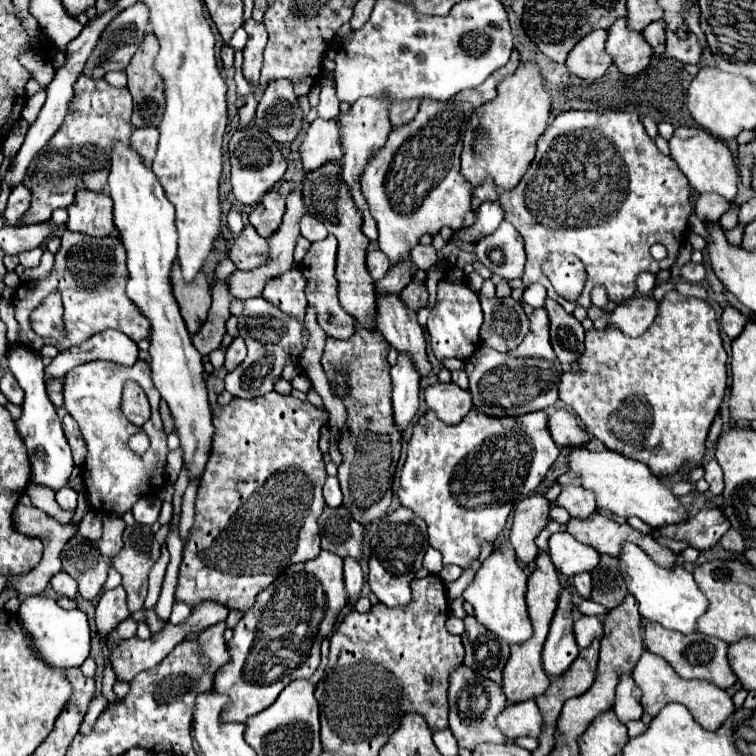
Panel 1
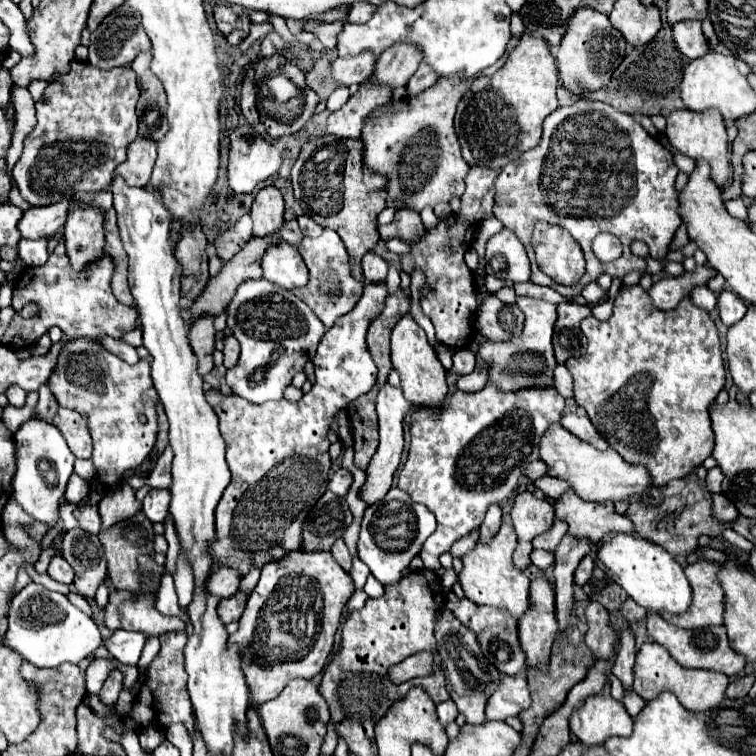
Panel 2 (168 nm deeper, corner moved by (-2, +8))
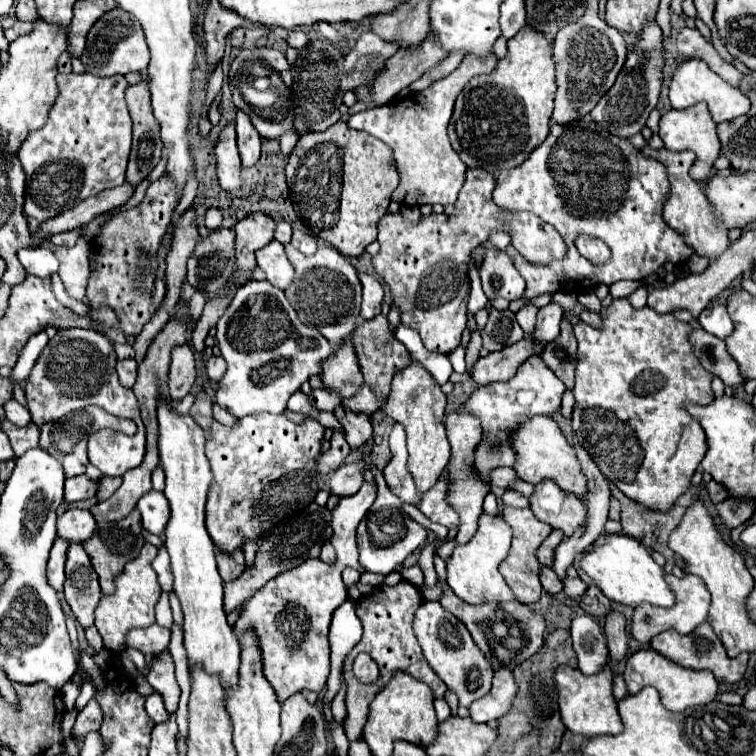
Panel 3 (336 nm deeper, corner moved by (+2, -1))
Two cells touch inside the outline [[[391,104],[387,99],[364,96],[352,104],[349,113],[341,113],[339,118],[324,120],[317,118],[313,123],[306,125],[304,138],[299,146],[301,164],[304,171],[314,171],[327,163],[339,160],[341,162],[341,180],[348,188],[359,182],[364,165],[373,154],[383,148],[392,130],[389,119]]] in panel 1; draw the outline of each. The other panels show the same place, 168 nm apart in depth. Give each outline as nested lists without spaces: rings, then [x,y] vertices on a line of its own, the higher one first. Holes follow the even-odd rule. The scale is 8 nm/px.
[[[364,96],[352,104],[349,113],[341,113],[338,118],[338,128],[341,136],[341,180],[348,188],[359,182],[364,165],[373,154],[383,148],[388,140],[388,134],[392,130],[389,119],[391,104],[387,99],[377,99],[376,97]]]
[[[317,118],[313,123],[306,125],[304,134],[299,154],[305,172],[314,171],[327,161],[340,161],[343,157],[337,118]]]

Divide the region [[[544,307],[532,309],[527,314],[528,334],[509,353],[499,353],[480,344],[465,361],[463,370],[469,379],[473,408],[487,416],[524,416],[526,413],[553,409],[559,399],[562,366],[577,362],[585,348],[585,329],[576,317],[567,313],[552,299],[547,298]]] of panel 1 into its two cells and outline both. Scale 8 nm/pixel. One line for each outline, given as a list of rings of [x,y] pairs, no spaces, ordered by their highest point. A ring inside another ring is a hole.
[[[547,298],[544,308],[549,315],[549,334],[554,354],[561,365],[577,362],[585,348],[585,329],[576,317],[567,313],[552,299]]]
[[[539,307],[527,314],[528,334],[509,353],[499,353],[480,344],[471,357],[465,361],[463,370],[469,379],[473,408],[487,416],[524,416],[526,413],[553,409],[559,399],[559,384],[563,375],[562,366],[554,354],[549,334],[547,309]]]

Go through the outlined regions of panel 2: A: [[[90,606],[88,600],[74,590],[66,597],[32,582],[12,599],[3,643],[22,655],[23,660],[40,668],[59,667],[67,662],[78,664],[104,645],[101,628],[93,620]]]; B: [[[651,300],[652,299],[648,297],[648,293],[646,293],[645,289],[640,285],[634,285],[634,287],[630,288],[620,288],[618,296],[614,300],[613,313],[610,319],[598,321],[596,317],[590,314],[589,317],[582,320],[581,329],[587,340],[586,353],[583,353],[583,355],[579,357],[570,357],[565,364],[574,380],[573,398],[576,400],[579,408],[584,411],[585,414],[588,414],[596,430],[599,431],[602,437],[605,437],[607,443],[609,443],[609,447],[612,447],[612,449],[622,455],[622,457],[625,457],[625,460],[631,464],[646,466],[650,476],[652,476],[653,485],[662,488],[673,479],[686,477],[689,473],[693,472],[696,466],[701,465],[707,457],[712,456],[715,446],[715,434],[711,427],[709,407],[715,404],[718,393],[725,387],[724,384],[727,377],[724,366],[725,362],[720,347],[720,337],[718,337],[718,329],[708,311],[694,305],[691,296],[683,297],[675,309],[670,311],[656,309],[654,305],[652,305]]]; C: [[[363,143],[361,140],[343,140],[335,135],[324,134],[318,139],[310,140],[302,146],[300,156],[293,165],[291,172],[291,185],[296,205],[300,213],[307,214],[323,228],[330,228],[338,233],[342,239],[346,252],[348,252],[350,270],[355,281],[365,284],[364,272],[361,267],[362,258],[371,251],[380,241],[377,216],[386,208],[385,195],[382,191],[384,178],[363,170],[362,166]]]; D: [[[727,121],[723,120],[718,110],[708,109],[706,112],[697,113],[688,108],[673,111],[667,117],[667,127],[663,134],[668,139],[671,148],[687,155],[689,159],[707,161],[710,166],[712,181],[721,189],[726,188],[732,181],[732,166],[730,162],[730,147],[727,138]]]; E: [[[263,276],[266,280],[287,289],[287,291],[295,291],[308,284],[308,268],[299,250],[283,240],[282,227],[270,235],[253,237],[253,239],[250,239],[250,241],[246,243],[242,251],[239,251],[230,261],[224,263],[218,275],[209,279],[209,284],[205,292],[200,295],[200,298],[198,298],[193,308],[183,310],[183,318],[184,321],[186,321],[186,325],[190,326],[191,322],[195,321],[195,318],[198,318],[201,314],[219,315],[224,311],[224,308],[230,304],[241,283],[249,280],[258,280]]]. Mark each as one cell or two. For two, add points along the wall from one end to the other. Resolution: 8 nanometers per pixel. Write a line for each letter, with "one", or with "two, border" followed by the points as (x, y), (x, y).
A: two, border (67, 597), (73, 604), (90, 616)
B: one
C: one
D: one
E: two, border (282, 239), (280, 242), (272, 244), (261, 256), (260, 266), (263, 275)

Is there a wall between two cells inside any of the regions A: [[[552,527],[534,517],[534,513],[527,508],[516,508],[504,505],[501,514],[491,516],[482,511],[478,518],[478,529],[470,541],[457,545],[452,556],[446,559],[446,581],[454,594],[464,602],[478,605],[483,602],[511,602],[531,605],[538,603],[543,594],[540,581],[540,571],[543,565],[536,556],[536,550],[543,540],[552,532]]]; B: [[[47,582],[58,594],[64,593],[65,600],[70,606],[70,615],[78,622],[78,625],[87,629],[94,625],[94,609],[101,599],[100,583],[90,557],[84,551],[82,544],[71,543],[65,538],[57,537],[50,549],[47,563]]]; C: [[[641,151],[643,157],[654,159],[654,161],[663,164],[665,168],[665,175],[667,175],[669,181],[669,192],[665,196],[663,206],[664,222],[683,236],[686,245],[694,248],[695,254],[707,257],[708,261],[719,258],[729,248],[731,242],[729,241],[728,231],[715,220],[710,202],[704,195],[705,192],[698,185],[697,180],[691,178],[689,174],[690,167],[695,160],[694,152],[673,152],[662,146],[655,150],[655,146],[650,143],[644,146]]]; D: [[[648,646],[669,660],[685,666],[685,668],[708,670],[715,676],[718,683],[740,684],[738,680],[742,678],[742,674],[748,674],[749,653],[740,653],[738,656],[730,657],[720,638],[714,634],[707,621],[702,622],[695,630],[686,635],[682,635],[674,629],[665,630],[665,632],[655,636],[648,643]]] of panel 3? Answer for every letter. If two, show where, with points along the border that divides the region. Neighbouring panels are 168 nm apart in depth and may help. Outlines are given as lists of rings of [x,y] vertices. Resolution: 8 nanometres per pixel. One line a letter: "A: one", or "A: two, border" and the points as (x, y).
A: two, border (500, 514), (510, 526), (512, 537), (509, 549), (499, 564), (498, 570), (515, 600)
B: two, border (71, 543), (66, 552), (63, 590)
C: one
D: one

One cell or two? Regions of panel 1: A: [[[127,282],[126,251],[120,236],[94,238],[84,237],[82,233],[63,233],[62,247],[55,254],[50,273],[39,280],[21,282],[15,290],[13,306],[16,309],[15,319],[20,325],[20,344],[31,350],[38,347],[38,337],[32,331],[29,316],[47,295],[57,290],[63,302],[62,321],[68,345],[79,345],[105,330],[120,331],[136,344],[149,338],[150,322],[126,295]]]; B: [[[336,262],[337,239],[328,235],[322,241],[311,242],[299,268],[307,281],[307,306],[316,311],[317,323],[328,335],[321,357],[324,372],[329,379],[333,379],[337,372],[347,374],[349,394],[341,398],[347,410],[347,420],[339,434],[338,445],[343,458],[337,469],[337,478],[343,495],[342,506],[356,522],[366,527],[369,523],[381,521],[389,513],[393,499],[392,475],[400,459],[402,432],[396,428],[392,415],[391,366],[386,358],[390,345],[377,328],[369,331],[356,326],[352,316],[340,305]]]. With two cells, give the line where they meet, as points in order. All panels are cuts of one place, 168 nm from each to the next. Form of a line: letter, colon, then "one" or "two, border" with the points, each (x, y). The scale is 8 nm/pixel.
A: one
B: two, border (358, 327), (348, 338), (328, 337)

